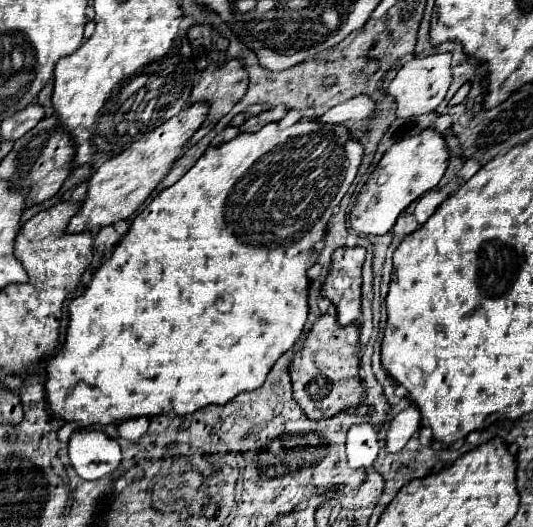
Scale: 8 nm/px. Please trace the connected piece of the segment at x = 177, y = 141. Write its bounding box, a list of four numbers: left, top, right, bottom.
[68,102,208,234]

